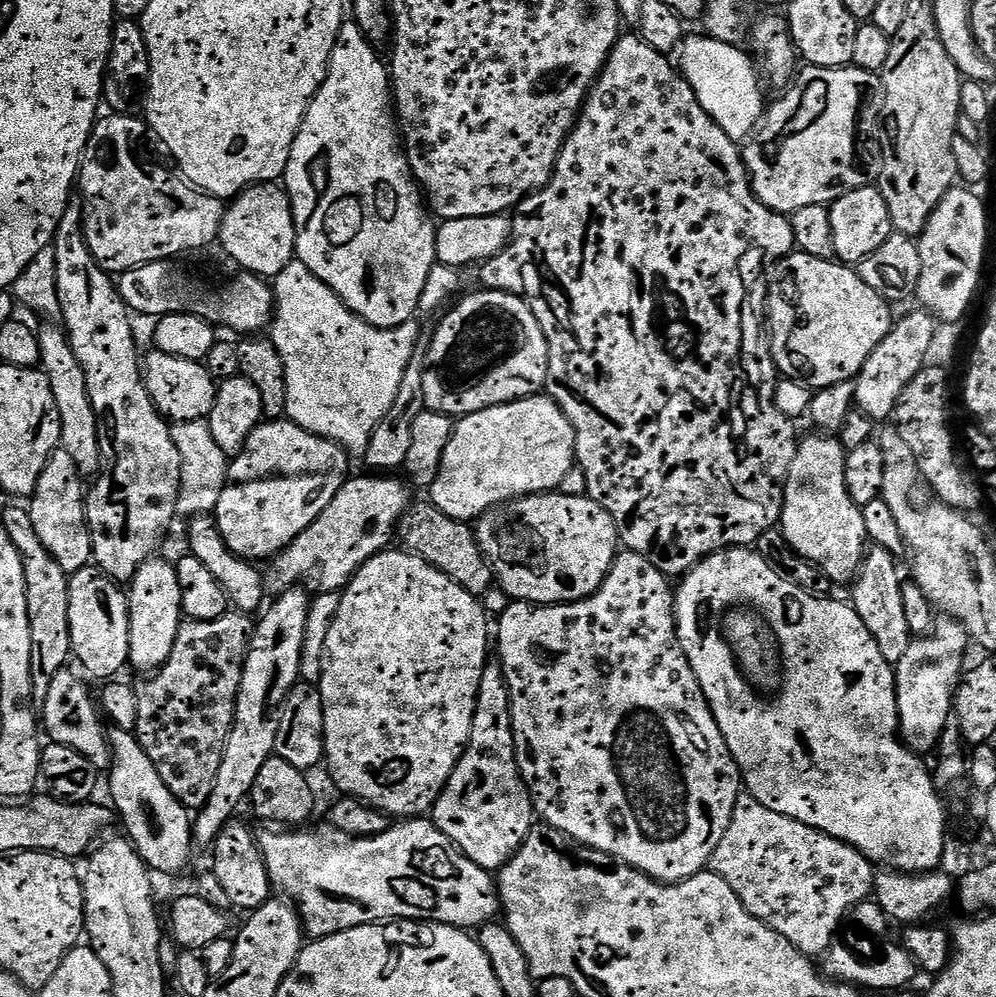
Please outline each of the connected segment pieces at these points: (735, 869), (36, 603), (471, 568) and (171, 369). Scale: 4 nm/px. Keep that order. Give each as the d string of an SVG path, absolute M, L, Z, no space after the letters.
M742 794L738 798L734 814L730 818L730 826L726 826L726 834L722 834L718 850L714 850L710 868L724 879L730 890L734 890L734 894L738 894L738 898L746 906L746 910L754 914L754 918L770 926L782 938L794 942L794 946L798 946L800 952L805 952L807 956L813 958L823 957L832 947L837 939L836 931L839 930L843 920L849 919L851 908L873 895L872 883L875 880L874 899L893 921L904 919L912 922L923 921L931 917L928 915L954 892L954 880L943 876L943 871L940 870L919 874L880 870L875 876L872 873L874 871L872 861L867 860L854 846L816 828L806 826L786 814L774 814L774 810L766 810L762 802L747 794Z
M27 507L8 508L2 516L6 526L6 534L10 534L10 542L14 542L14 550L22 558L22 570L26 578L26 606L30 618L30 674L32 675L33 705L43 705L46 690L50 690L50 682L54 674L65 667L64 664L72 656L70 642L70 594L68 593L69 573L54 562L50 550L42 546L42 538L38 538L38 530L34 530L34 522L30 518Z
M430 502L424 504L409 503L404 517L398 525L398 540L403 547L415 556L421 556L430 566L446 574L458 586L462 586L471 596L484 598L488 587L493 587L494 577L488 560L482 554L480 543L476 541L476 533L471 523L455 520L442 510L438 510Z
M149 351L142 360L144 385L160 415L169 422L204 420L214 410L217 381L199 360L174 358L165 352Z

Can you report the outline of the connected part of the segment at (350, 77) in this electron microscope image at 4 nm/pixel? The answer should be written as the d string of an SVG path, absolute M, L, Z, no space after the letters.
M346 22L338 30L338 38L334 42L334 50L330 54L328 76L316 97L310 102L302 126L294 138L294 146L290 150L290 158L282 177L282 184L292 203L292 213L296 223L295 259L301 260L318 279L326 282L326 286L330 286L330 290L334 290L334 294L338 294L338 298L342 298L344 305L354 314L361 316L367 324L375 328L393 328L402 326L407 320L413 319L417 315L426 278L429 277L431 268L437 263L436 229L438 224L430 215L429 209L422 199L421 189L413 177L412 167L408 164L408 157L401 137L398 135L398 124L394 119L394 93L390 83L390 68L385 61L384 64L380 61L380 56L376 52L379 51L366 39L364 31L356 23Z

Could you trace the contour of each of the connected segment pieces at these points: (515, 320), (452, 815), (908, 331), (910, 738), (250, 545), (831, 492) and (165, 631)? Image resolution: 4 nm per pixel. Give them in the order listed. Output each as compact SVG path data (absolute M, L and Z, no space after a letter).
M499 290L479 291L470 293L465 300L457 299L457 304L435 325L436 333L430 343L422 374L427 411L459 418L490 406L539 396L545 391L548 382L548 343L542 334L542 326L538 326L538 318L534 318L530 306L526 306L521 296Z
M489 662L484 667L468 745L464 747L458 766L454 766L448 784L440 791L430 816L436 827L442 830L442 834L453 840L465 856L470 857L479 868L489 870L499 870L506 862L510 862L510 858L515 856L516 851L524 844L529 830L534 827L532 799L516 765L510 694L499 663Z
M918 310L900 317L893 323L891 332L878 344L874 353L862 366L860 375L856 377L857 396L855 407L864 412L873 422L884 420L895 413L898 398L902 398L902 390L910 386L910 382L918 375L926 364L926 354L937 330L935 317L926 310Z
M941 615L927 636L913 639L902 660L894 665L896 701L900 715L900 739L917 754L937 747L954 716L956 685L965 671L964 651L970 648L968 632L950 616Z
M287 418L278 420L268 420L252 431L250 438L246 442L246 446L241 450L228 465L228 485L222 490L222 498L218 498L218 506L214 513L217 530L221 534L226 546L243 560L249 562L267 562L273 556L277 556L284 548L288 548L294 542L294 538L298 538L298 534L302 534L302 530L306 530L306 526L310 526L310 522L314 522L314 518L318 518L318 514L322 514L322 510L326 510L326 506L330 506L330 502L334 502L334 494L338 494L338 490L344 485L346 477L349 475L348 463L350 457L343 448L339 448L334 442L330 442L321 436L310 434L306 430L302 430L302 426L292 423Z
M815 434L799 441L796 456L788 468L788 480L784 484L784 509L780 515L779 529L788 543L802 558L806 558L814 566L818 566L833 585L851 585L856 573L860 571L860 563L864 561L864 553L868 540L868 524L864 521L861 505L850 498L846 490L846 449L840 445L839 439L832 434Z
M160 559L147 560L134 574L134 578L130 581L131 587L126 592L130 614L128 662L133 669L136 667L140 672L145 671L144 673L162 667L170 658L170 650L174 650L174 638L178 638L184 611L175 563L167 564Z

